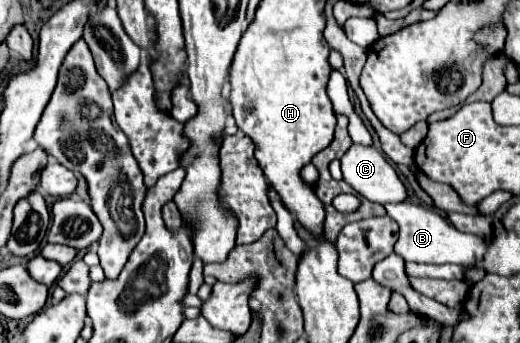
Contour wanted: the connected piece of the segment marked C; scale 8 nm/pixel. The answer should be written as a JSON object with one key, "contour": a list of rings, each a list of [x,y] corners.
{"contour":[[[353,143],[347,149],[347,153],[341,157],[341,171],[343,171],[343,181],[347,185],[351,185],[357,195],[369,199],[371,203],[387,205],[387,203],[405,201],[405,197],[407,197],[405,185],[401,183],[397,171],[387,163],[387,159],[383,157],[383,153],[379,149],[375,149],[375,147]]]}

